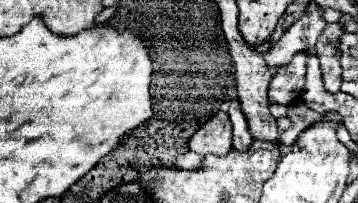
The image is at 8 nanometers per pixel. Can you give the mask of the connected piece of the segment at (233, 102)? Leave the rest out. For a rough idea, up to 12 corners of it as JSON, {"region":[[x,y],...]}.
{"region":[[231,90],[229,118],[233,122],[233,148],[245,151],[251,146],[247,120]]}

